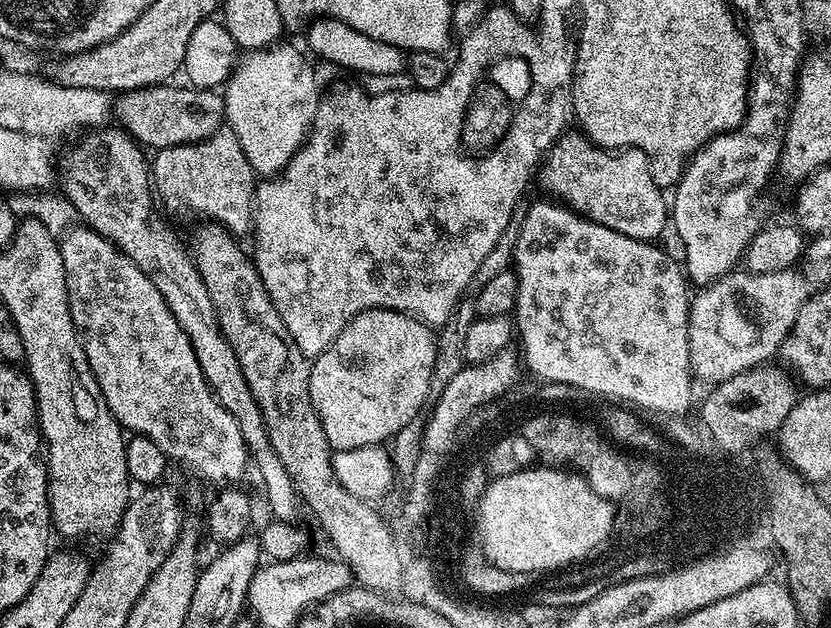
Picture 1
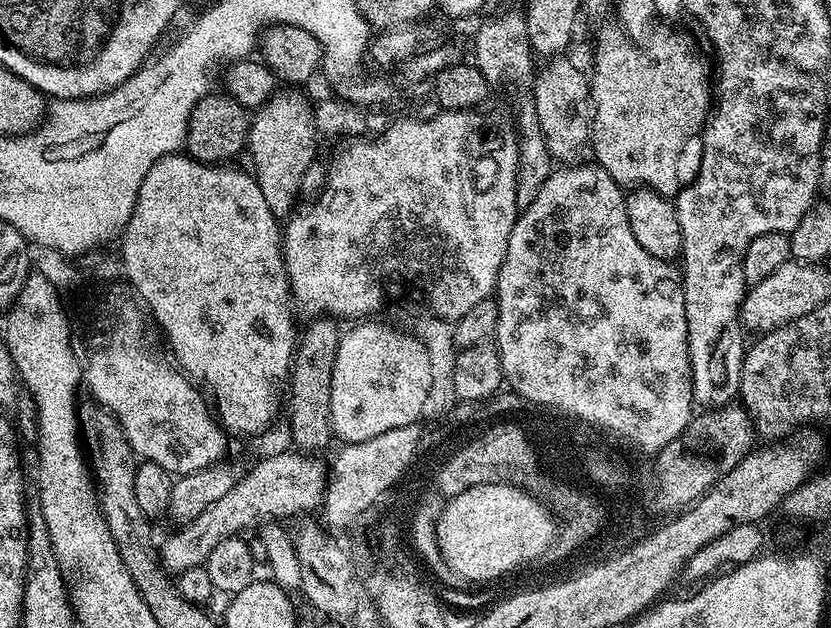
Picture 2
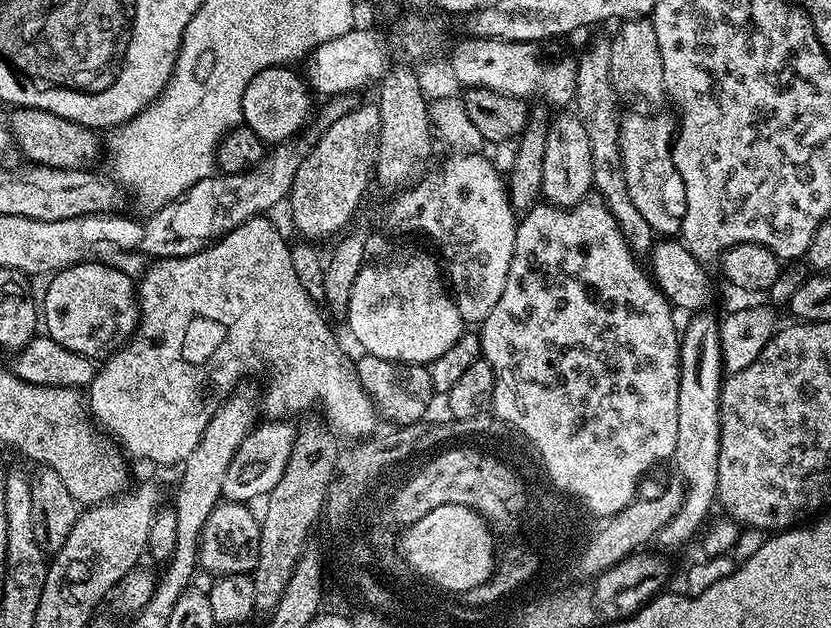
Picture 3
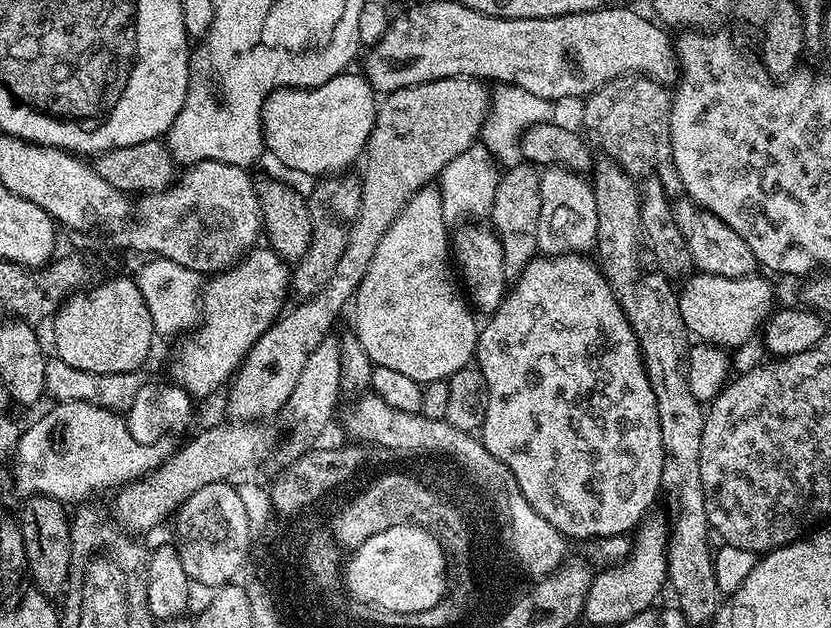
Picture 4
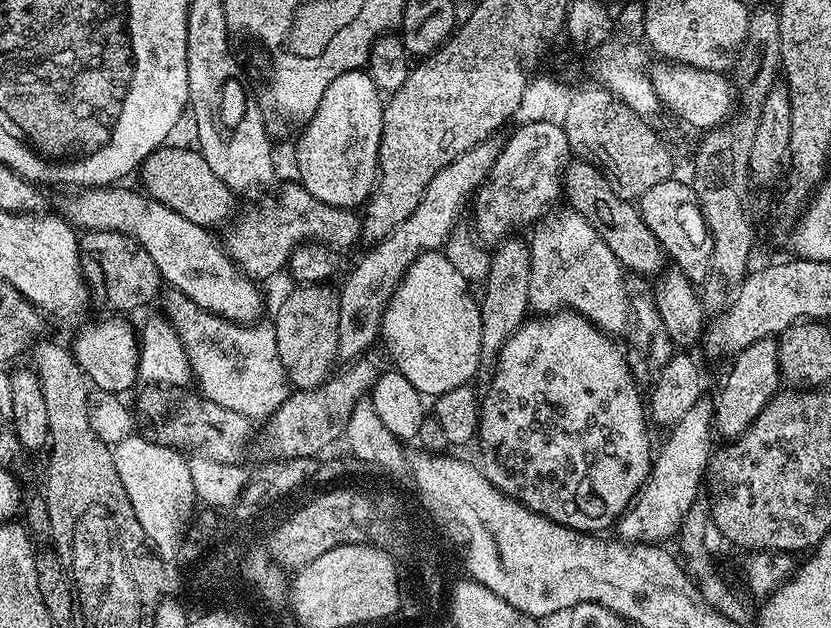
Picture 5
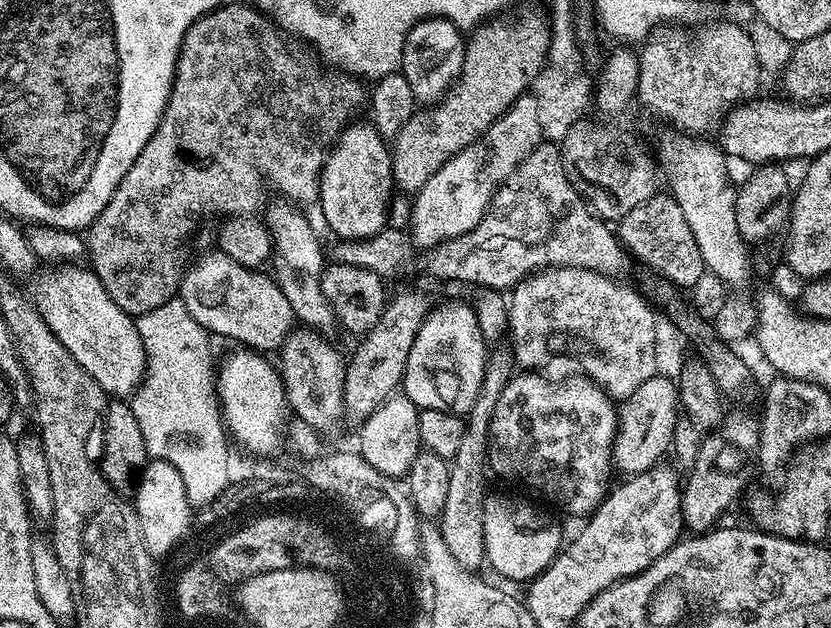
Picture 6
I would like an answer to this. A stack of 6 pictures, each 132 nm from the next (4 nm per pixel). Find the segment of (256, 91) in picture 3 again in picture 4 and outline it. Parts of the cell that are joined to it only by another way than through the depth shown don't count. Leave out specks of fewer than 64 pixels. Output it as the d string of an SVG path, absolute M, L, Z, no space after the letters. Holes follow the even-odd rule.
M349 70L330 78L330 82L322 82L322 86L317 88L277 88L275 92L268 93L264 103L259 105L258 112L260 124L264 127L264 144L278 163L304 176L327 178L347 173L351 169L348 167L363 157L370 130L376 121L377 107L378 96L367 77L359 71Z

